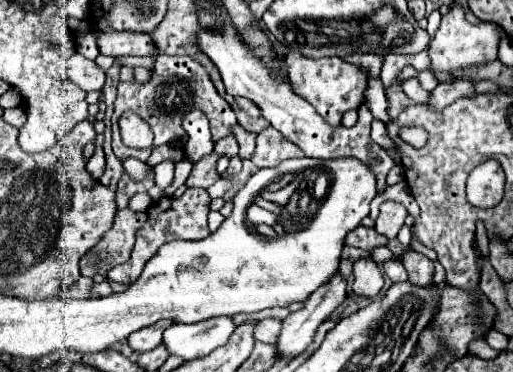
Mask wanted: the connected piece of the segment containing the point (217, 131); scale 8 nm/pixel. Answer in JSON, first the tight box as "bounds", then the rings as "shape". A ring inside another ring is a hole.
{"bounds":[113,56,237,160],"shape":[[[155,56],[155,68],[153,68],[153,76],[147,84],[139,84],[139,82],[121,82],[119,90],[117,90],[117,100],[115,100],[115,112],[113,112],[113,152],[119,160],[135,156],[139,160],[147,160],[153,148],[145,148],[145,150],[135,150],[135,148],[127,148],[121,142],[121,134],[119,134],[119,116],[125,110],[133,110],[137,112],[153,130],[155,134],[155,146],[161,146],[165,142],[171,142],[171,138],[185,134],[181,130],[181,118],[187,110],[191,108],[203,108],[205,116],[211,122],[211,136],[217,142],[219,138],[227,136],[231,132],[231,126],[237,124],[237,116],[231,110],[231,106],[217,94],[209,74],[205,72],[205,68],[195,62],[189,56]]]}

